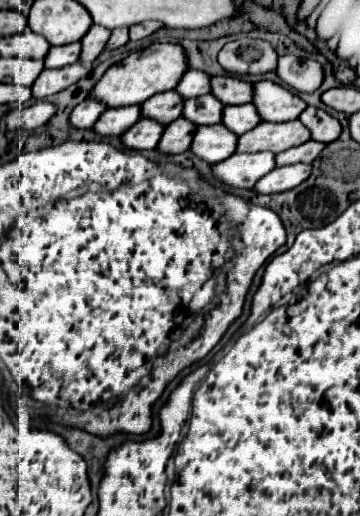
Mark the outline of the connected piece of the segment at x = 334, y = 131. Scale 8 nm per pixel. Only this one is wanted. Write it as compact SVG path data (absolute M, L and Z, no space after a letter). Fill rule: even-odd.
M307 106L301 112L299 120L303 122L305 128L309 128L311 138L317 140L317 142L327 144L327 142L337 140L339 134L341 134L341 124L333 116L329 116L325 110L321 110L321 108Z

